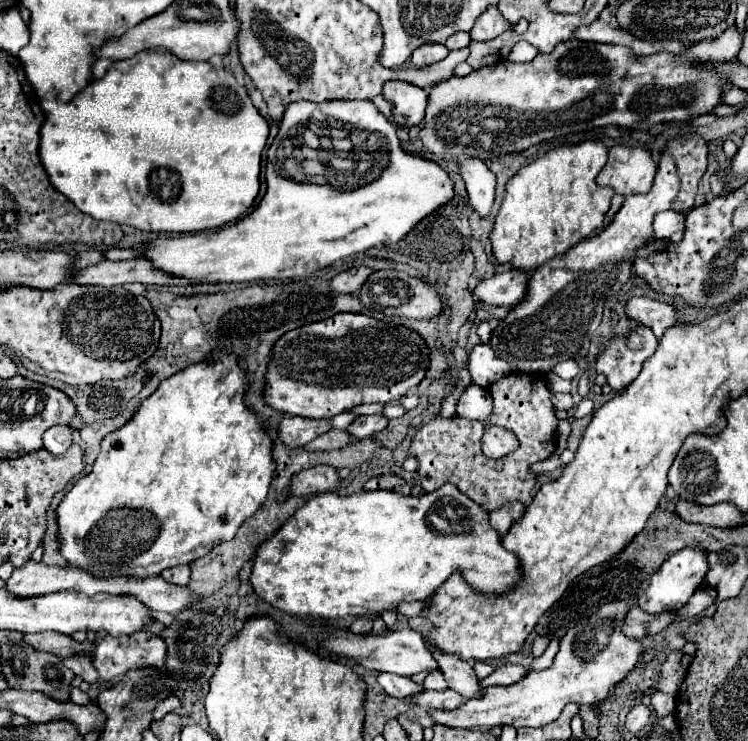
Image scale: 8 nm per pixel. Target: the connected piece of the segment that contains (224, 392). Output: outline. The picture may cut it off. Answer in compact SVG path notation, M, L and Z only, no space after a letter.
M222 353L218 361L202 361L186 367L184 371L172 375L170 379L164 379L156 389L156 393L142 401L134 417L124 427L120 427L114 433L108 433L102 439L102 449L94 461L92 471L76 481L76 485L64 495L64 499L56 509L58 549L70 567L80 567L90 575L106 577L106 579L112 579L112 575L124 575L128 579L146 579L152 575L160 575L168 567L190 565L192 561L208 555L208 551L212 551L216 543L230 541L236 535L238 527L246 521L246 517L252 517L254 511L266 501L270 481L276 469L276 463L272 461L272 441L262 431L262 423L258 421L258 417L244 405L246 385L248 385L248 379L240 369L238 361L232 355Z

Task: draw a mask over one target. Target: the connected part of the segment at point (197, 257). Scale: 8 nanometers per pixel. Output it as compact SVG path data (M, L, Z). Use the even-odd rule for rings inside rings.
M296 101L288 105L280 133L268 151L266 167L268 189L250 215L218 231L152 241L146 245L146 257L162 271L196 283L306 277L338 259L364 253L376 245L398 243L416 223L454 199L454 183L448 173L434 161L406 153L400 147L396 127L372 101ZM308 125L318 125L318 133L330 133L330 137L346 137L350 141L348 153L354 153L352 159L364 159L364 165L372 169L372 181L364 187L342 191L330 185L296 183L282 177L276 163L284 153L278 153L276 145L284 145L288 137L302 137L302 129ZM376 143L384 145L384 153L380 145L372 145Z

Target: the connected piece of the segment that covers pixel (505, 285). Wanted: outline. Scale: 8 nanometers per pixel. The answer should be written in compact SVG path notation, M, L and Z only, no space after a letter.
M518 269L500 271L494 277L480 281L472 289L472 295L476 295L478 301L494 307L514 307L526 295L526 279L526 273Z

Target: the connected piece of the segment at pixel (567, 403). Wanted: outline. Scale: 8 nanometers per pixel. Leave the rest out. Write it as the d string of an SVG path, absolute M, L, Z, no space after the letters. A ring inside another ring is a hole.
M552 393L552 403L556 407L564 407L566 411L570 411L574 407L574 399L570 393Z

